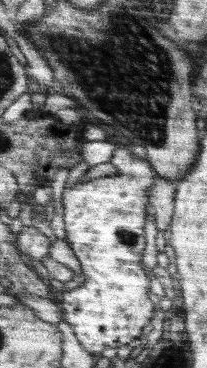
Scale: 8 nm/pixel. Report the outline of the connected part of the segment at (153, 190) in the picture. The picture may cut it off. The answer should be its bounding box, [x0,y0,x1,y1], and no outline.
[149,176,177,231]

